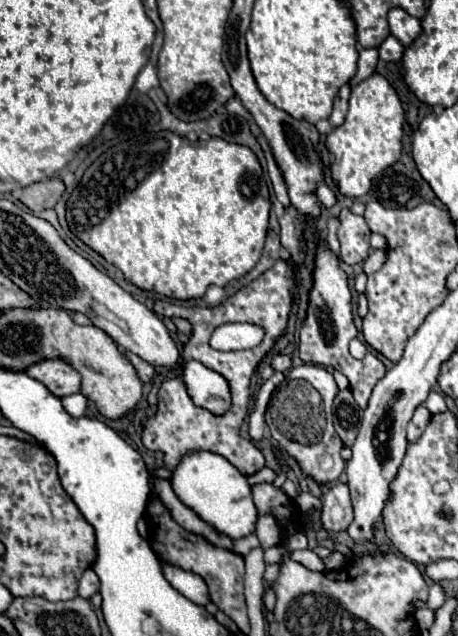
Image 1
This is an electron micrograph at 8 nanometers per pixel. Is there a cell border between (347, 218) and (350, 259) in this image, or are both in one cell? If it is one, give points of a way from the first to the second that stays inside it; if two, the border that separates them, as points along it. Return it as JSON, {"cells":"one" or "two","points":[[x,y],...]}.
{"cells":"one","points":[[351,239]]}

